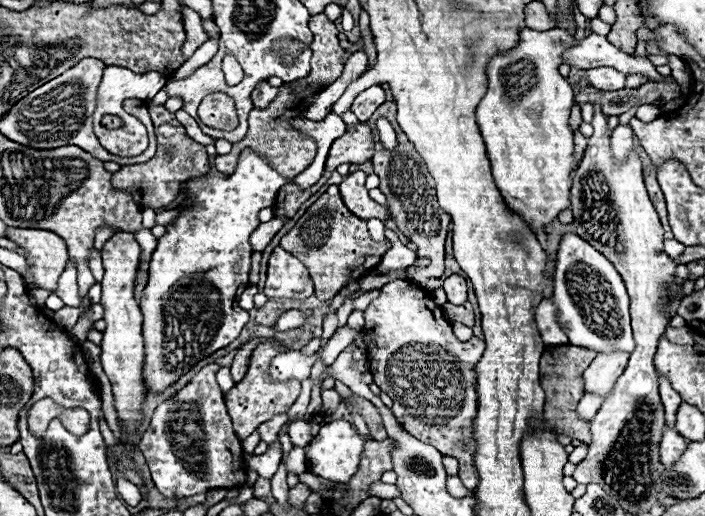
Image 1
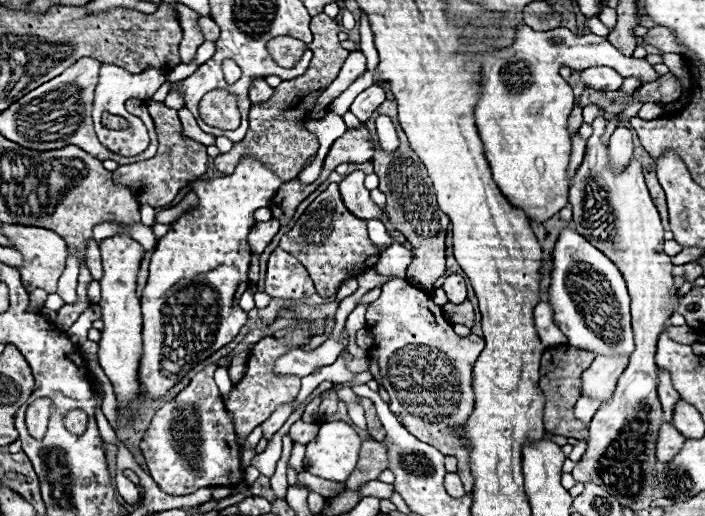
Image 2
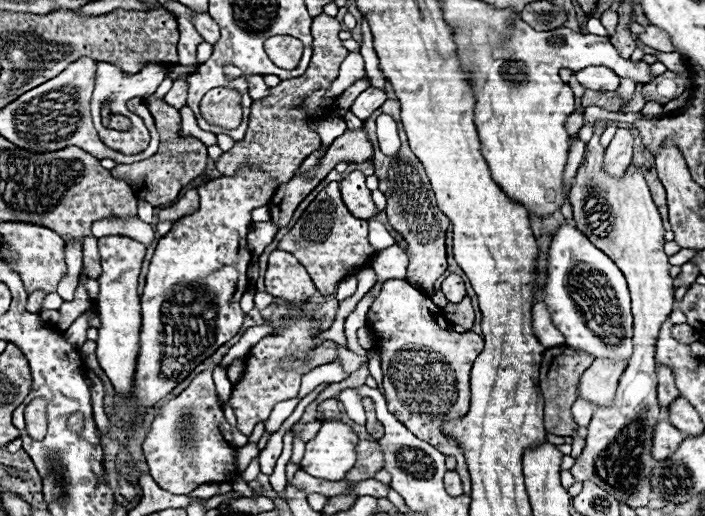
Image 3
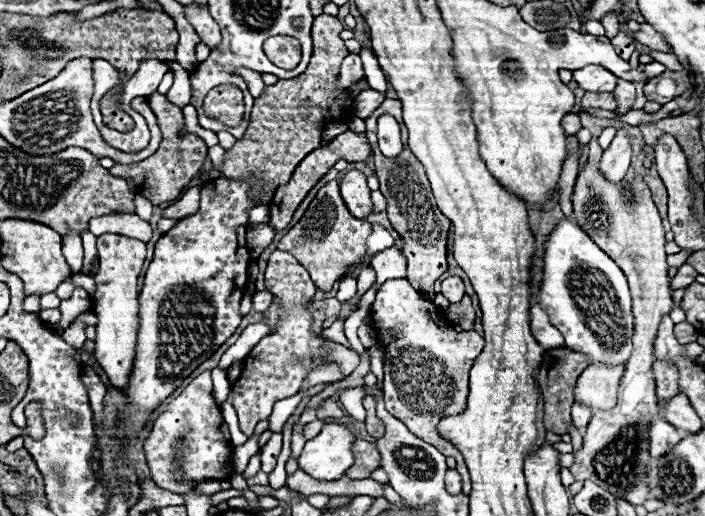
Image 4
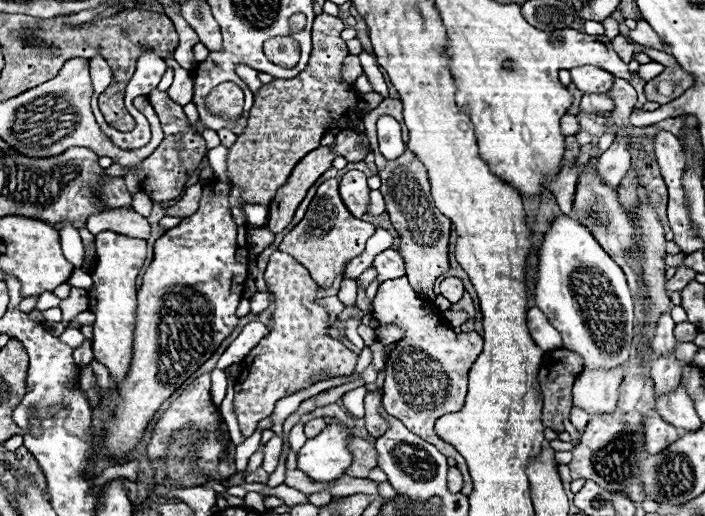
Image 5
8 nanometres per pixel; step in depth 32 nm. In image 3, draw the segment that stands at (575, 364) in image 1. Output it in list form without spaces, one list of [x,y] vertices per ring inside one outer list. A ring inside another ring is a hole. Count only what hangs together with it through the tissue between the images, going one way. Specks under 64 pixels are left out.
[[[558,346],[558,348],[548,348],[544,352],[542,368],[540,368],[540,388],[546,398],[546,410],[544,410],[544,426],[550,434],[556,436],[582,436],[584,430],[574,422],[572,418],[572,404],[578,398],[578,384],[580,384],[580,374],[592,364],[594,356],[582,350],[574,350],[568,346]]]

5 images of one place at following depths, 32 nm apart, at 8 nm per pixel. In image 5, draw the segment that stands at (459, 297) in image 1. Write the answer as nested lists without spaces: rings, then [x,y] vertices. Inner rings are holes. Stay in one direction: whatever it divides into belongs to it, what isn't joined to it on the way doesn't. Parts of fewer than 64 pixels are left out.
[[[446,278],[446,280],[442,280],[442,284],[440,284],[440,294],[442,294],[444,298],[448,298],[450,302],[458,302],[458,300],[462,298],[462,294],[464,294],[464,284],[462,284],[462,280],[460,280],[460,278]]]

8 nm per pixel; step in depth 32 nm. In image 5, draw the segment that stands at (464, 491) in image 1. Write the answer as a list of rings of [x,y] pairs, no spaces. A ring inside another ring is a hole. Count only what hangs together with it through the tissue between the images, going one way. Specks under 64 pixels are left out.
[[[450,468],[448,470],[448,490],[450,492],[460,492],[460,488],[462,488],[462,474],[460,474],[460,470]]]

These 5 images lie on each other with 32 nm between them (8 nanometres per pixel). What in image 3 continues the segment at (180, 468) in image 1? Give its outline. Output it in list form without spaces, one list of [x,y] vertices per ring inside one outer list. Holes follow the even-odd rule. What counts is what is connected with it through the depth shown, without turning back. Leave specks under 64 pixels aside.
[[[214,368],[200,372],[186,390],[164,404],[142,442],[152,478],[170,494],[186,494],[202,484],[230,484],[240,476],[232,426],[216,396],[212,372]]]

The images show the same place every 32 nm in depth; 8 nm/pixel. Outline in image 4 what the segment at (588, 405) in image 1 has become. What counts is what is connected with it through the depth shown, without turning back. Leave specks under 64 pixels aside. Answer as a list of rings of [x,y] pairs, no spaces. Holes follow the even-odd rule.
[[[576,402],[574,406],[572,406],[572,420],[574,420],[574,426],[576,428],[586,428],[588,426],[588,422],[590,422],[590,416],[592,416],[592,410],[588,408],[588,406],[584,406],[584,404],[580,404],[580,402]]]

